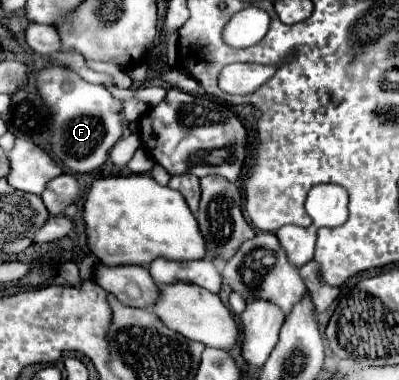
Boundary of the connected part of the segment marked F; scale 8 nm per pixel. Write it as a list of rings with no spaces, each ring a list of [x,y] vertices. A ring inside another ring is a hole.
[[[49,67],[39,71],[37,89],[53,115],[51,151],[55,159],[63,163],[65,169],[77,173],[99,169],[107,161],[109,149],[123,135],[123,121],[119,117],[123,103],[117,101],[107,87],[87,83],[75,71],[63,67]]]

